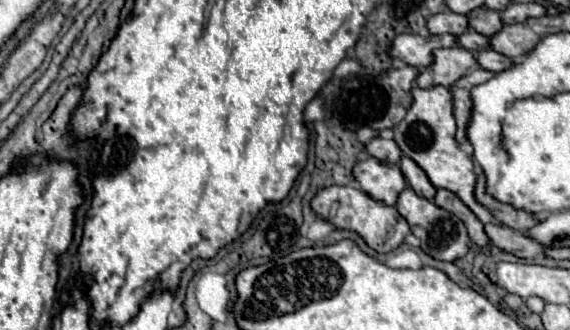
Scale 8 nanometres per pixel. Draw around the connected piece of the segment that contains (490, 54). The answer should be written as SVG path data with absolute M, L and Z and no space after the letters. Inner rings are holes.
M491 48L481 50L477 54L477 62L479 62L479 66L483 66L485 70L491 70L491 72L503 72L503 70L507 70L507 68L513 66L511 58L503 56L503 54L499 54L499 52L491 50Z

